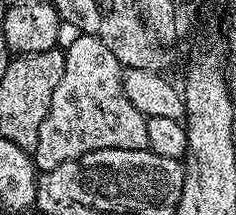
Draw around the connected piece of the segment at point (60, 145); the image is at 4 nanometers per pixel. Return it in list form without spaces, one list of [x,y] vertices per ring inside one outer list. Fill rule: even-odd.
[[[80,34],[79,38],[65,51],[65,73],[57,83],[57,92],[53,92],[53,104],[49,104],[49,116],[45,116],[45,124],[41,124],[41,136],[37,136],[37,148],[33,151],[36,171],[46,172],[65,164],[69,160],[77,160],[87,152],[97,152],[101,148],[129,148],[141,150],[147,144],[147,118],[133,106],[123,87],[124,67],[119,65],[117,56],[88,34]]]

